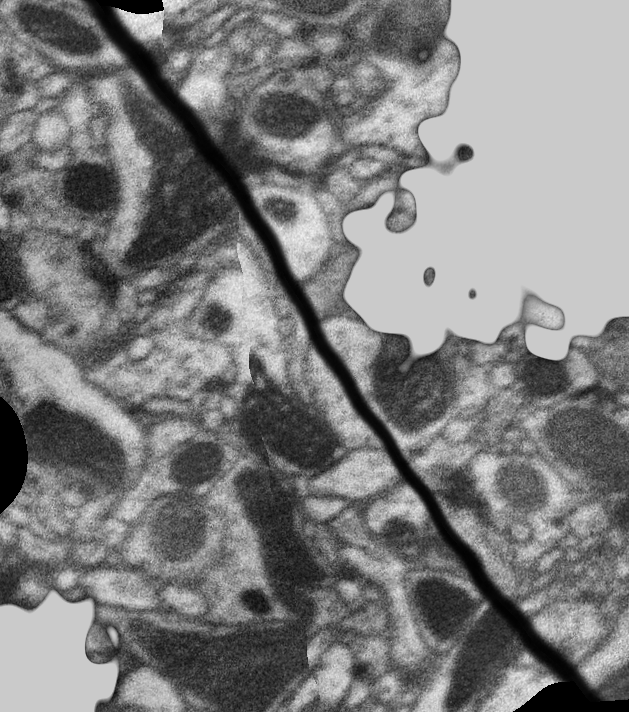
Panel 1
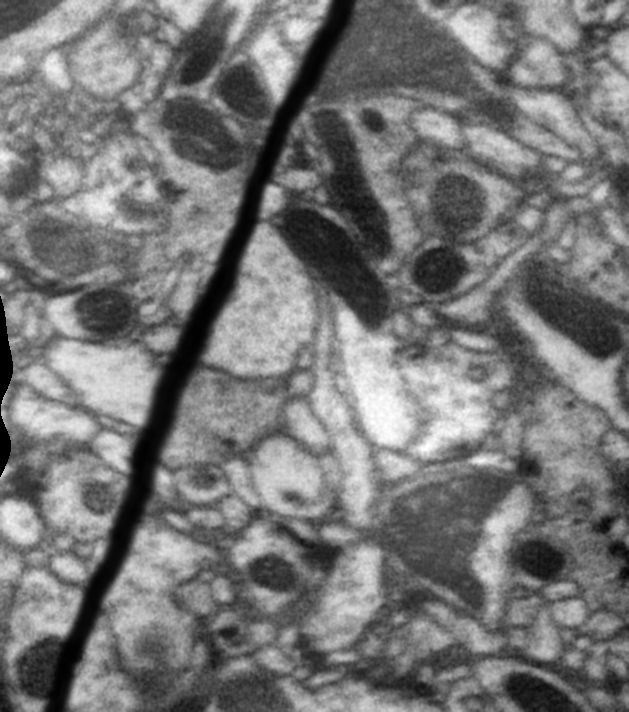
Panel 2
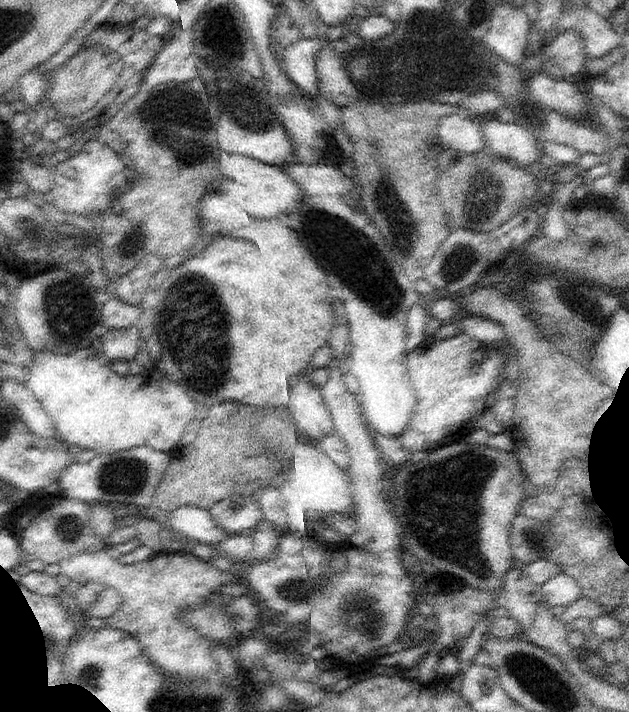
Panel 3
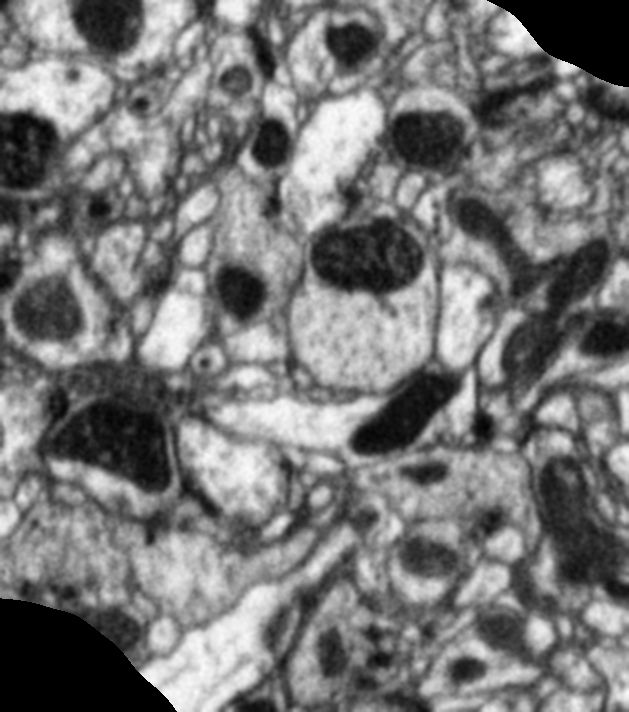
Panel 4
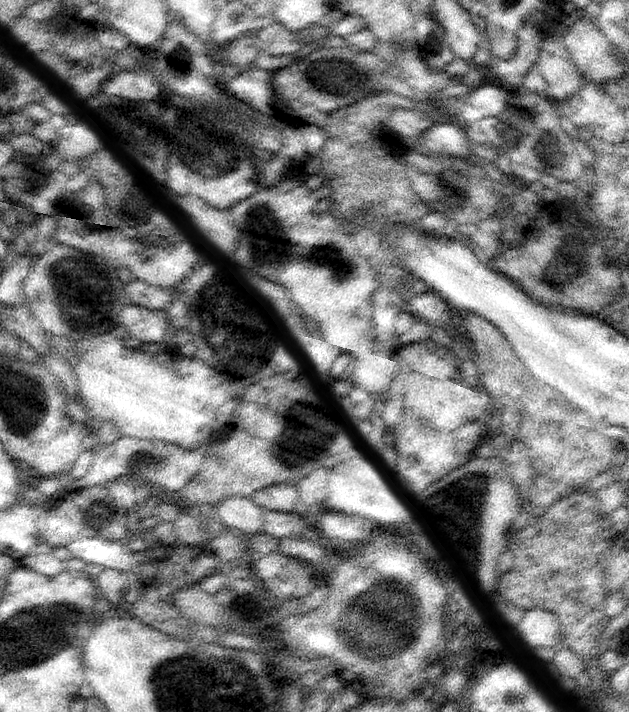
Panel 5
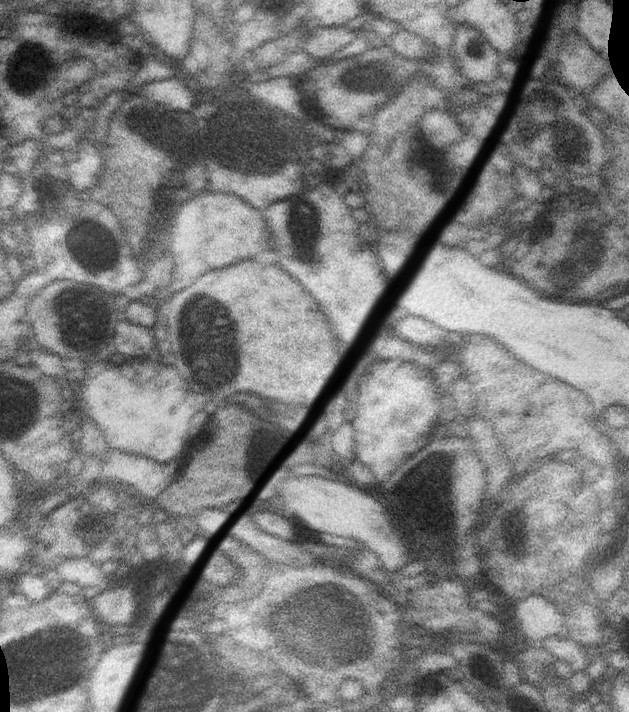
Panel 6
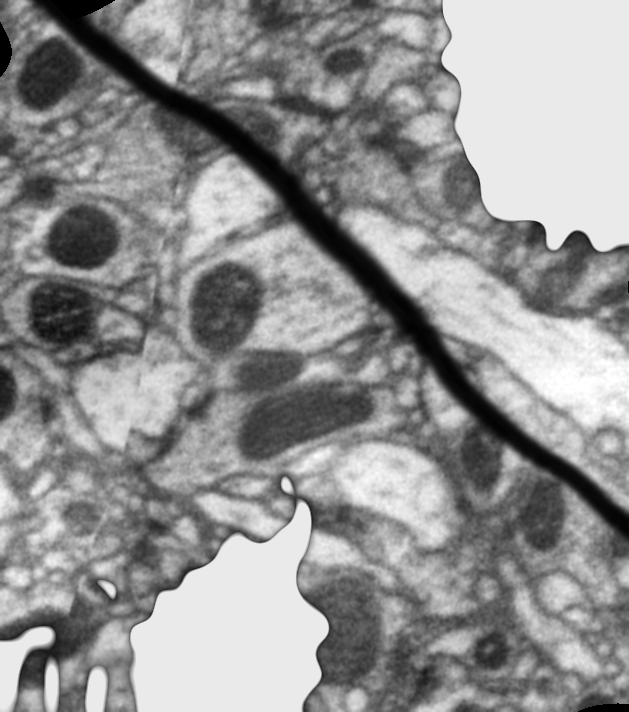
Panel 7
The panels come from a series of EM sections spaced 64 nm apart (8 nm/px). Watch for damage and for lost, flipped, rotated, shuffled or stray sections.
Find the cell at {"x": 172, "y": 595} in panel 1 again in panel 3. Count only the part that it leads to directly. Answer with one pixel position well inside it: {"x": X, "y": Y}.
{"x": 464, "y": 133}

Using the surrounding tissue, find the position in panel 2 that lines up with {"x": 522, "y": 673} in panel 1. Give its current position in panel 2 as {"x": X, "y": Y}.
{"x": 179, "y": 14}

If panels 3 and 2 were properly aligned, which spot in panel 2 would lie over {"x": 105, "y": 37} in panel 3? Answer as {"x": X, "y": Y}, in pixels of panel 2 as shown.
{"x": 122, "y": 31}

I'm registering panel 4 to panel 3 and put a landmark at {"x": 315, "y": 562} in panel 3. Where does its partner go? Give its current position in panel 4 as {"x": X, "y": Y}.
{"x": 108, "y": 295}

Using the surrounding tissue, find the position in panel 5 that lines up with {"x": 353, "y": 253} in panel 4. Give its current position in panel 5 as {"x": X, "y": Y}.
{"x": 238, "y": 336}

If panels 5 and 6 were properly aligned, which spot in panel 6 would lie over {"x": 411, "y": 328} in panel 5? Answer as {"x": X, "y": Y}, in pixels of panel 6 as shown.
{"x": 394, "y": 344}

